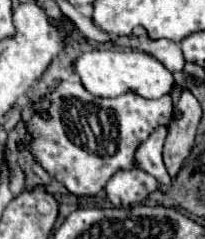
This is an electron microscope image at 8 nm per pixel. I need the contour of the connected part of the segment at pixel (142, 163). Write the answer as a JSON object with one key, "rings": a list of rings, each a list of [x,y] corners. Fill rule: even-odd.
{"rings":[[[161,125],[155,129],[155,133],[137,149],[137,167],[151,173],[161,185],[169,185],[171,177],[163,165],[161,159],[161,149],[167,137],[167,125]]]}

